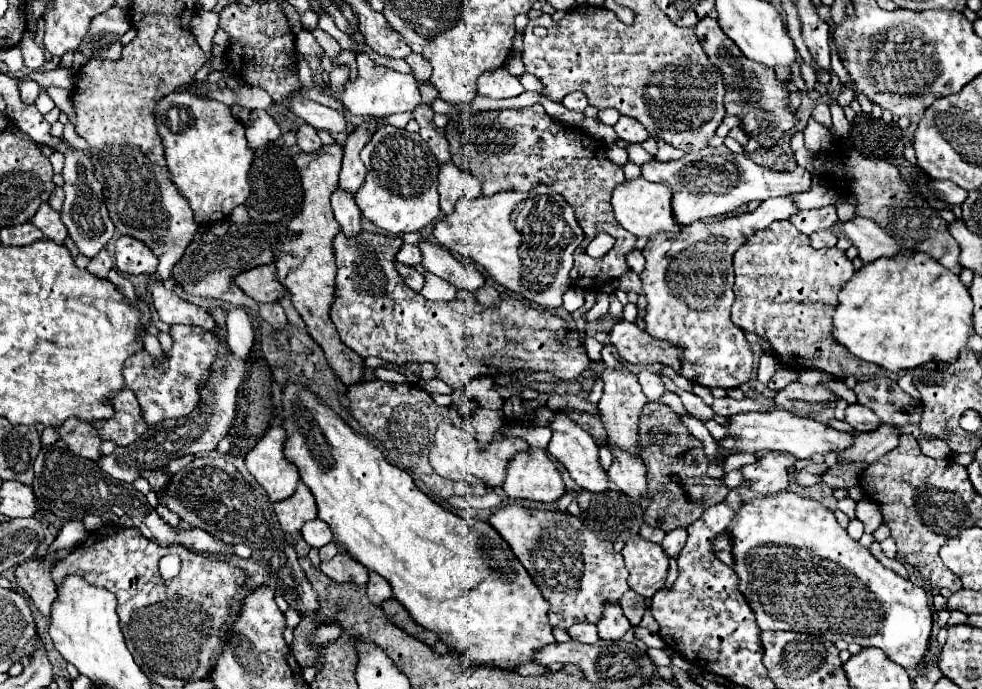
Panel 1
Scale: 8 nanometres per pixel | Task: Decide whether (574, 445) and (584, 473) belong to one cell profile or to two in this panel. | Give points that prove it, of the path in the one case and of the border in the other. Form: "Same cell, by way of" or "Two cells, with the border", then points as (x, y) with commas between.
Same cell, by way of (580, 459)

